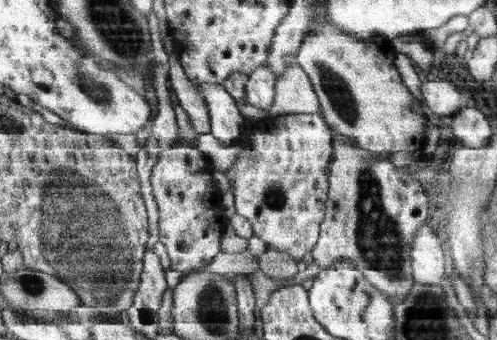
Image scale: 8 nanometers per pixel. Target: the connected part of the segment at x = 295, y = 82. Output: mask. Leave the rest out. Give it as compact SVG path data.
M295 63L277 77L272 105L266 110L268 119L285 114L319 113L319 105L311 82L305 72Z

